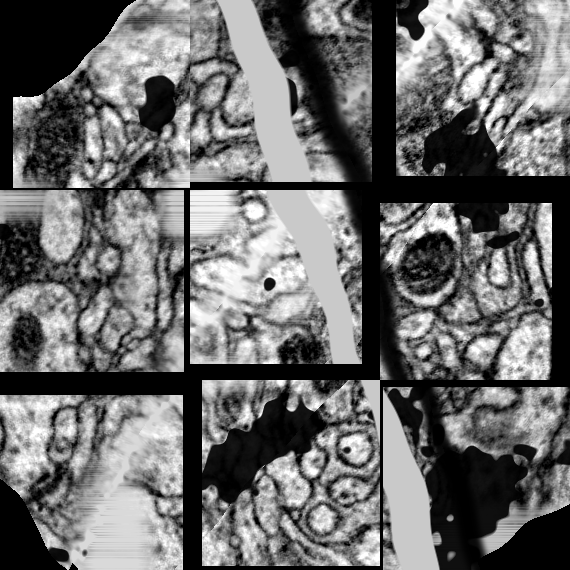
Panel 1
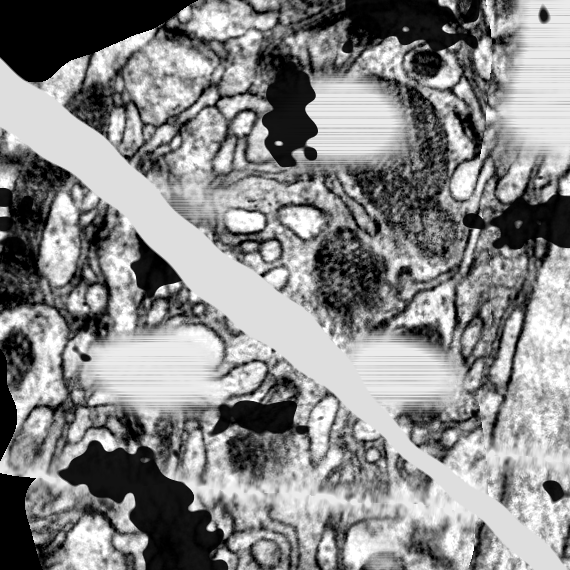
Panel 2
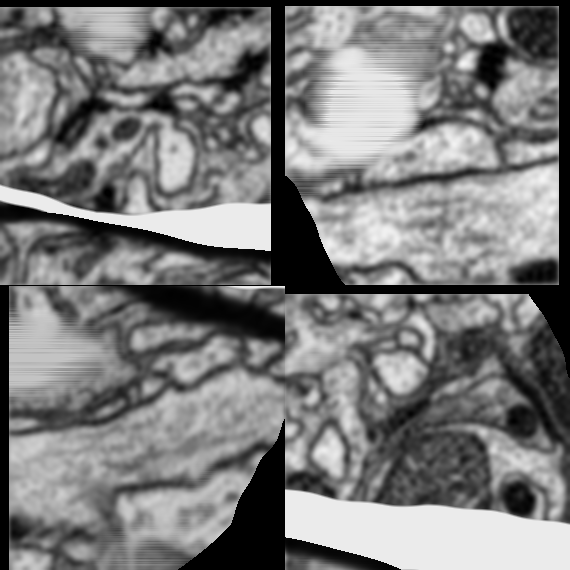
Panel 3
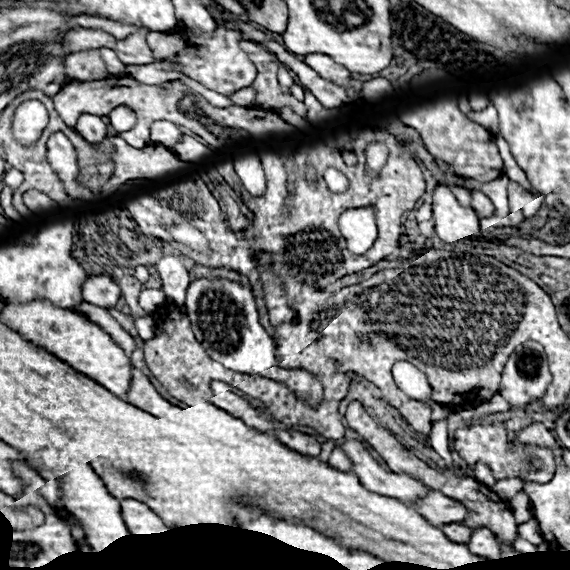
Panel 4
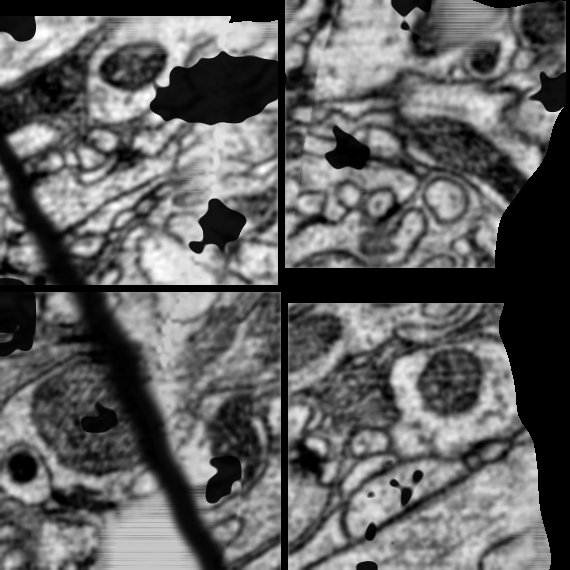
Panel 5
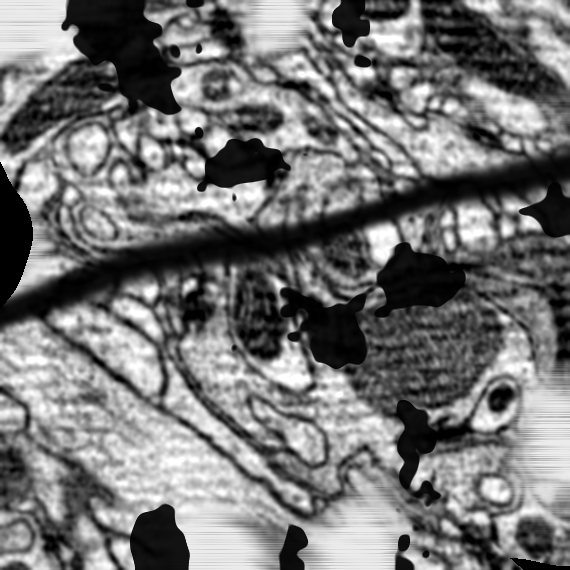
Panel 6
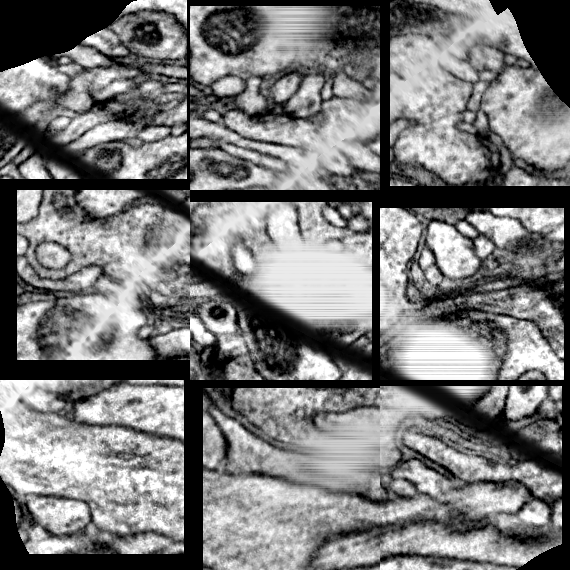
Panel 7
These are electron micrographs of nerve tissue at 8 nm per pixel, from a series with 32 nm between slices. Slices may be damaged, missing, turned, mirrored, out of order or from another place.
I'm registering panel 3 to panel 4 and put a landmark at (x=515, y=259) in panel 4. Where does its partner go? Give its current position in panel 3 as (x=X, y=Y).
(x=446, y=414)

